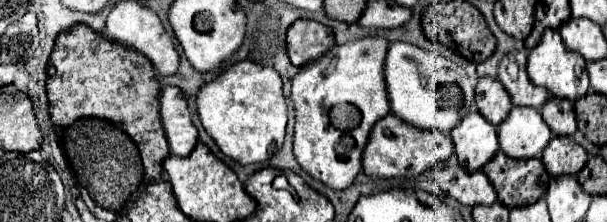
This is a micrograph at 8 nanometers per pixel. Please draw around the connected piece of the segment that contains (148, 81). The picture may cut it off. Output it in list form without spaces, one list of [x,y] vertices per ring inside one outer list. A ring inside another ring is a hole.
[[[88,26],[72,28],[58,36],[48,66],[46,82],[50,116],[56,126],[70,126],[80,118],[102,118],[126,132],[140,150],[144,162],[144,184],[160,180],[164,160],[170,156],[164,128],[160,124],[160,84],[150,62],[130,48],[122,48],[92,32]]]

